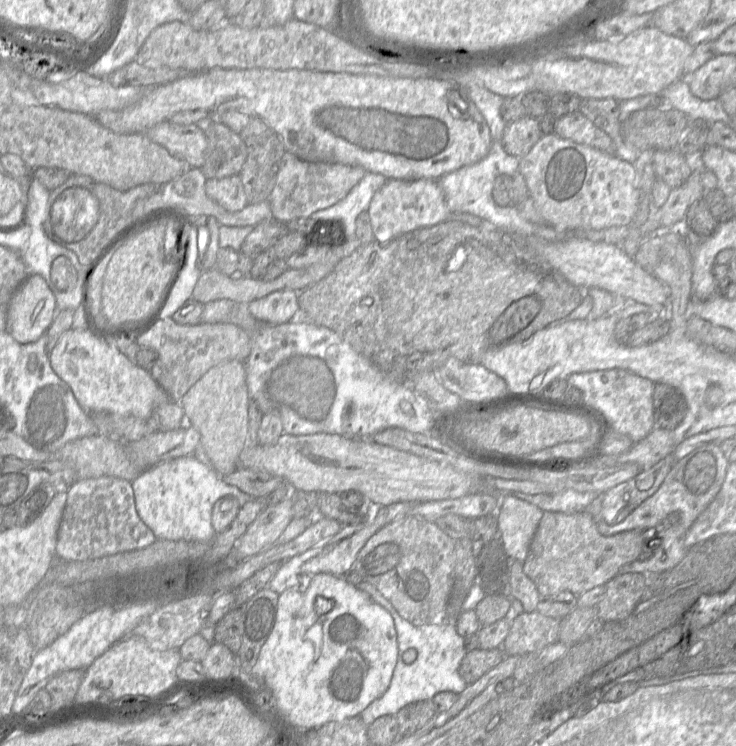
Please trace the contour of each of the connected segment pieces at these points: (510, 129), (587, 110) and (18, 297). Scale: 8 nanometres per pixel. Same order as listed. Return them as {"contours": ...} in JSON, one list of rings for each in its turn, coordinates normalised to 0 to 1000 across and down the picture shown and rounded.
{"contours":[[[[712,154],[701,162],[688,165],[679,192],[690,206],[708,213],[735,182],[732,161]]],[[[833,131],[792,133],[787,147],[830,185],[844,181],[844,165],[840,160],[842,154],[840,134]]],[[[42,367],[12,403],[8,444],[29,461],[48,458],[64,444],[79,416],[63,377],[52,367]]]]}

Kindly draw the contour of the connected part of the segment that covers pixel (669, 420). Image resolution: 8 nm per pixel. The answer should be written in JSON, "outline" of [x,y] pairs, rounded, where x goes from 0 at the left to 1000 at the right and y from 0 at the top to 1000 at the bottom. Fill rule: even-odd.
{"outline":[[[891,513],[887,527],[890,571],[916,576],[929,562],[935,543],[928,527],[910,516]]]}

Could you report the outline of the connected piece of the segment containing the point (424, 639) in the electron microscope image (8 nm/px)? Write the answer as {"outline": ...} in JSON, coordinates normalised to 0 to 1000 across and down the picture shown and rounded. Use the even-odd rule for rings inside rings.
{"outline":[[[493,777],[488,784],[482,786],[500,795],[508,806],[511,806],[531,823],[535,831],[541,861],[541,883],[527,924],[518,934],[501,944],[486,960],[497,972],[504,972],[512,962],[519,960],[537,960],[545,949],[558,942],[572,938],[587,938],[587,936],[596,928],[613,926],[624,932],[632,925],[636,917],[625,906],[624,893],[635,873],[630,867],[630,854],[622,850],[615,834],[584,838],[563,838],[545,827],[531,807],[526,804],[514,792],[514,790],[501,780]],[[557,869],[564,870],[568,875],[568,879],[561,889],[552,890],[548,885],[548,878],[550,873]]]}

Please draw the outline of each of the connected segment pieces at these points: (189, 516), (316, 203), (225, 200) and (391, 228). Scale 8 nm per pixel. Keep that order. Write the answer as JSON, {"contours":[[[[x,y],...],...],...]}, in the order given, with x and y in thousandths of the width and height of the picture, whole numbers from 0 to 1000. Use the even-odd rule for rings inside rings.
{"contours":[[[[270,601],[258,611],[221,618],[192,633],[181,645],[183,676],[194,700],[208,712],[213,723],[269,725],[287,728],[295,714],[288,704],[288,686],[295,670],[306,665],[319,666],[326,678],[344,669],[319,651],[306,647],[302,638],[287,625],[283,613]]],[[[389,204],[380,216],[372,253],[363,267],[370,291],[386,299],[404,292],[417,292],[424,286],[443,280],[470,264],[496,233],[497,228],[488,223],[418,217],[395,204]]],[[[325,233],[304,239],[281,239],[279,255],[285,267],[311,284],[326,283],[338,273]]],[[[527,240],[507,261],[499,283],[503,288],[508,322],[515,326],[524,326],[568,306],[595,300],[614,286],[606,273],[595,240]]]]}

